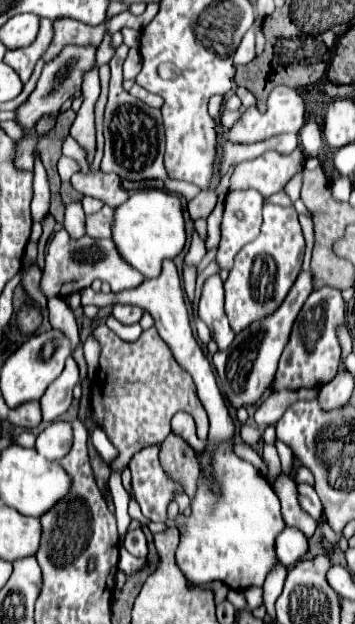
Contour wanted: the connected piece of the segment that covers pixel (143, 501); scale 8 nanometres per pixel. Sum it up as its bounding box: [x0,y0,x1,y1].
[128,445,182,521]

